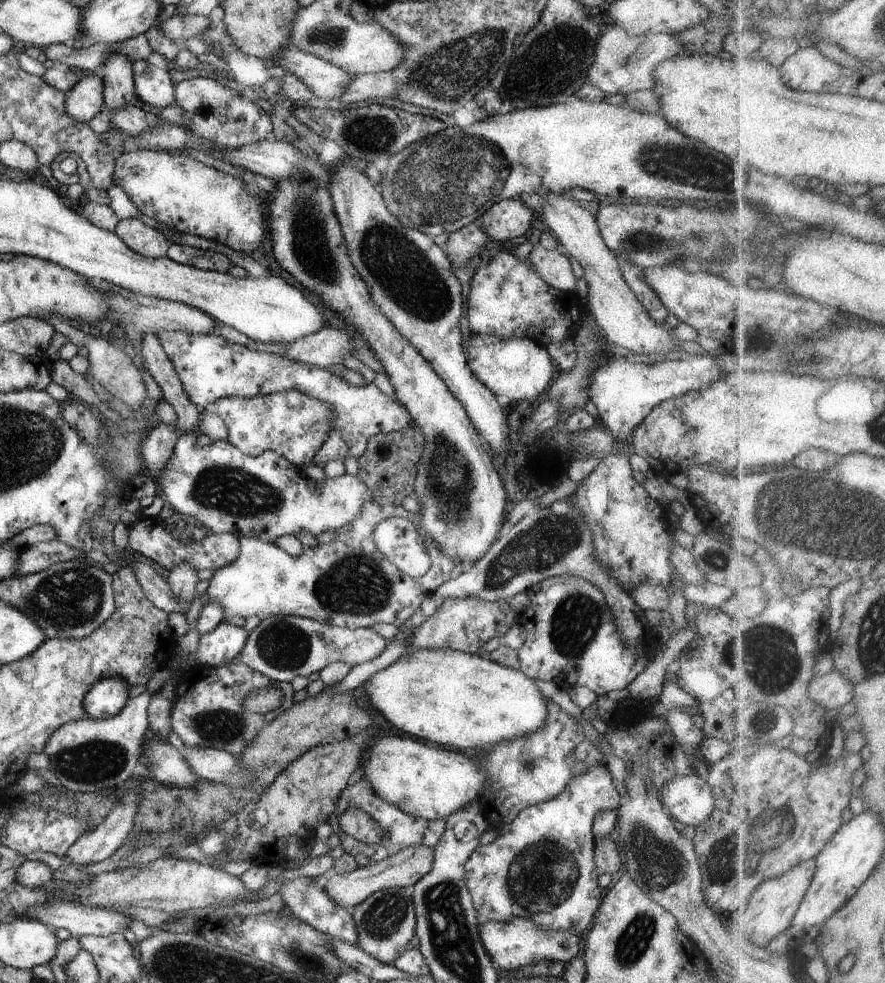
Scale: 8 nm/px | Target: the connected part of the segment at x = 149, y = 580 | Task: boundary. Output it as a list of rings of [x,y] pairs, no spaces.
[[[132,562],[130,566],[137,566],[137,568],[134,568],[134,572],[137,572],[138,582],[140,582],[146,598],[148,598],[156,608],[168,613],[186,615],[190,610],[190,606],[186,606],[184,602],[180,602],[180,600],[170,592],[167,578],[160,575],[150,564],[146,564],[146,562]]]

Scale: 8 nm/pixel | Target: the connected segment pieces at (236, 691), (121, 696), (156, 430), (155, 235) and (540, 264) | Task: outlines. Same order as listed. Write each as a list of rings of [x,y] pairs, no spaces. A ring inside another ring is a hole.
[[[196,664],[179,676],[171,712],[172,729],[185,747],[212,748],[240,756],[256,734],[264,726],[275,720],[294,704],[294,688],[290,682],[274,681],[244,664],[224,664],[218,667],[206,667]],[[260,688],[278,688],[282,692],[282,702],[266,714],[248,712],[242,702],[252,690]]]
[[[121,678],[100,680],[84,696],[82,713],[86,718],[106,720],[119,714],[129,701],[128,684]]]
[[[159,422],[142,438],[142,448],[140,451],[143,456],[145,472],[156,482],[158,472],[166,468],[170,462],[176,440],[180,438],[181,433],[172,424]]]
[[[122,219],[113,231],[136,254],[164,258],[172,242],[162,231],[143,224],[140,219]]]
[[[538,245],[528,255],[528,259],[548,286],[566,294],[571,294],[576,288],[578,279],[572,272],[569,258],[561,249],[547,250]]]

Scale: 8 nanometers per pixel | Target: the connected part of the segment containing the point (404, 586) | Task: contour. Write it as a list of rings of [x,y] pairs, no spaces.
[[[369,499],[362,504],[360,516],[348,524],[348,532],[340,532],[328,544],[304,545],[298,556],[290,556],[272,542],[239,536],[238,558],[210,578],[205,601],[220,604],[224,615],[234,614],[244,619],[253,615],[261,620],[268,616],[293,615],[346,629],[368,628],[374,624],[396,624],[398,628],[409,625],[426,596],[448,580],[456,579],[469,566],[448,560],[434,540],[423,536],[432,562],[430,569],[422,577],[403,574],[374,544],[374,528],[392,517],[410,520],[414,527],[421,529],[420,514],[407,512],[402,505],[380,505]]]

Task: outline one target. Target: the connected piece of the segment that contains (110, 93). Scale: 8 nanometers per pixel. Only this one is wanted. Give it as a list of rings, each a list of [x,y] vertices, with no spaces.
[[[114,52],[98,71],[104,80],[103,108],[109,112],[124,106],[136,107],[139,99],[134,87],[132,64],[126,54]]]

